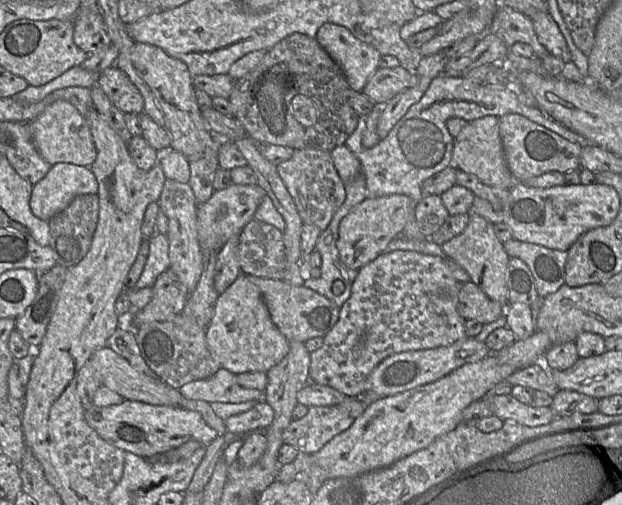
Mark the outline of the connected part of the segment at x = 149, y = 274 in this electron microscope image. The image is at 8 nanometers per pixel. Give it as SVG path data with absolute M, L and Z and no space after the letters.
M154 233L148 242L149 254L143 272L135 285L136 289L152 288L158 276L170 267L167 236Z

